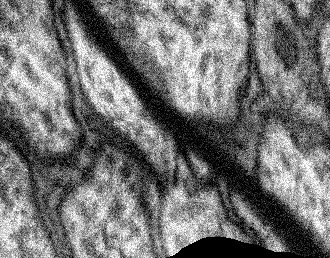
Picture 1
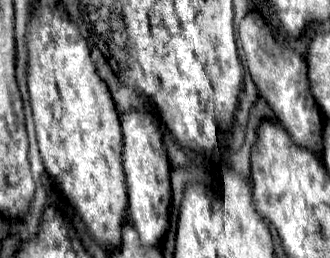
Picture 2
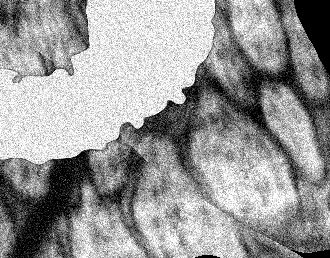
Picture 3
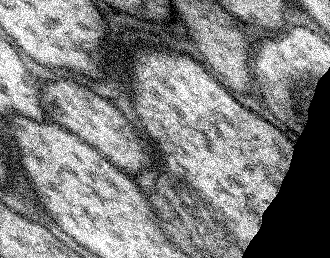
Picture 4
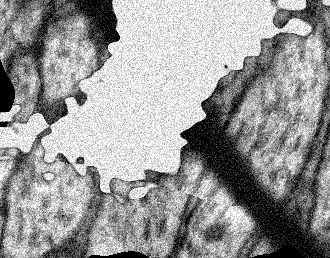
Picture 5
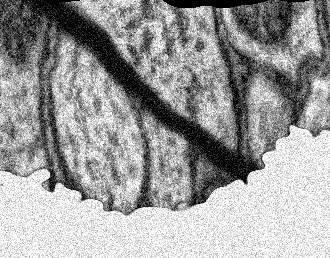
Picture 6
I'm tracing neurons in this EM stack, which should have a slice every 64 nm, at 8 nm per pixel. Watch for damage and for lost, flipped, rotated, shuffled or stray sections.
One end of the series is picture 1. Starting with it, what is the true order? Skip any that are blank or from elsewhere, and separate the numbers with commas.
1, 2, 3, 4, 5, 6

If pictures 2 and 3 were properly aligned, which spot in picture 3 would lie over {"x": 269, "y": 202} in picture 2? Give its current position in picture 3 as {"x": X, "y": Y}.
{"x": 201, "y": 158}

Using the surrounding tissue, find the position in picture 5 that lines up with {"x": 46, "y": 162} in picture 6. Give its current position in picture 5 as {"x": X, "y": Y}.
{"x": 318, "y": 172}

